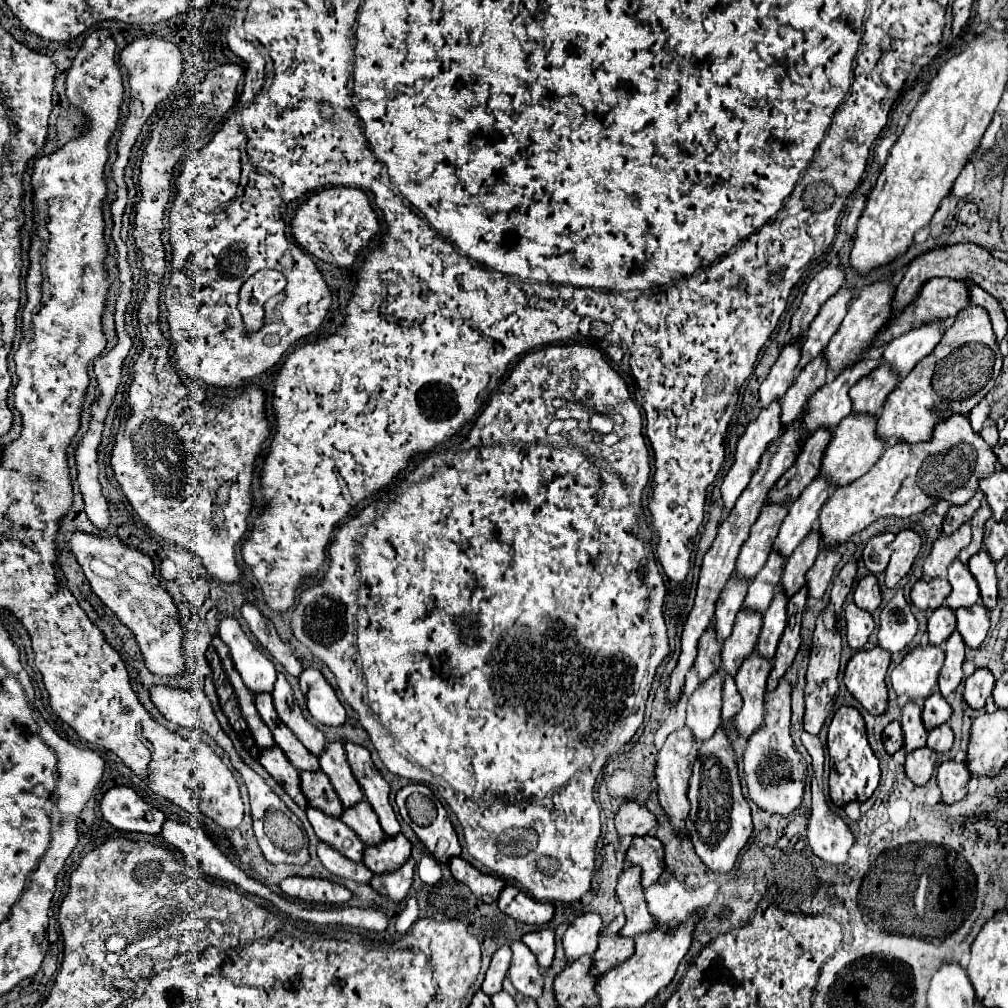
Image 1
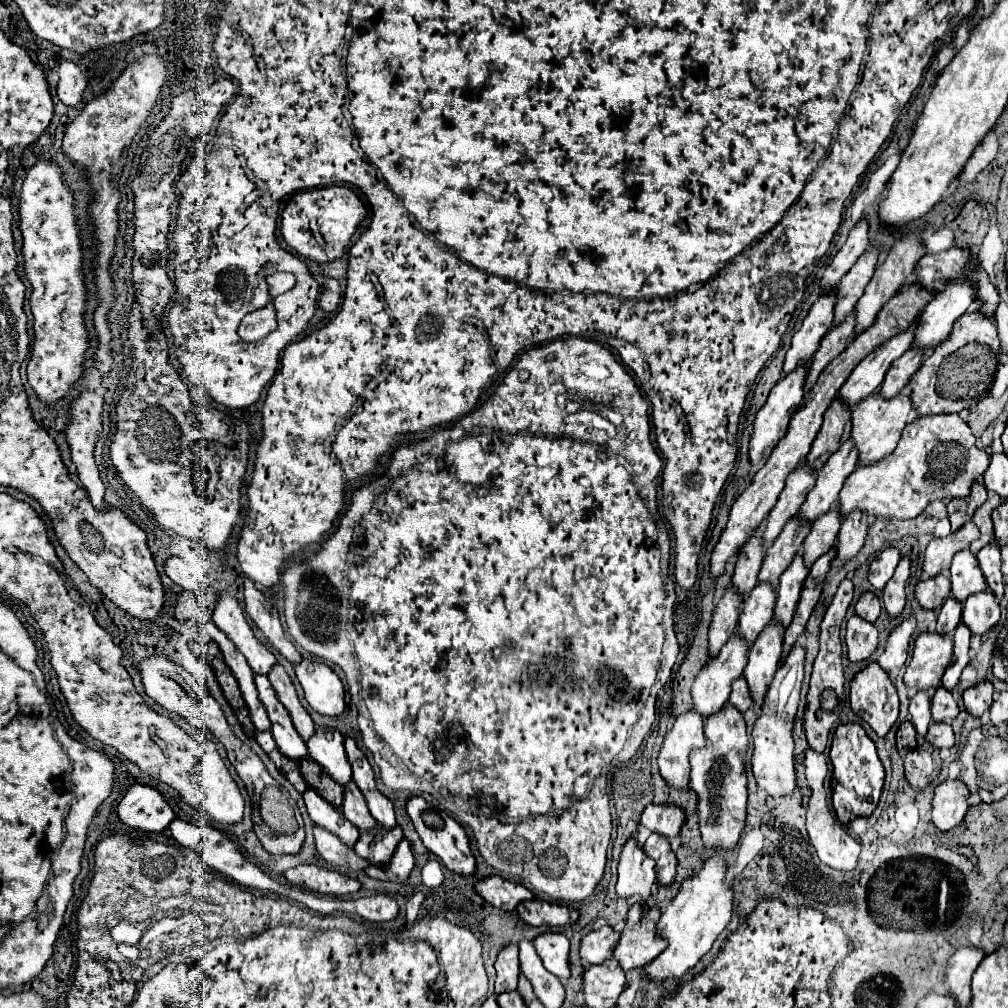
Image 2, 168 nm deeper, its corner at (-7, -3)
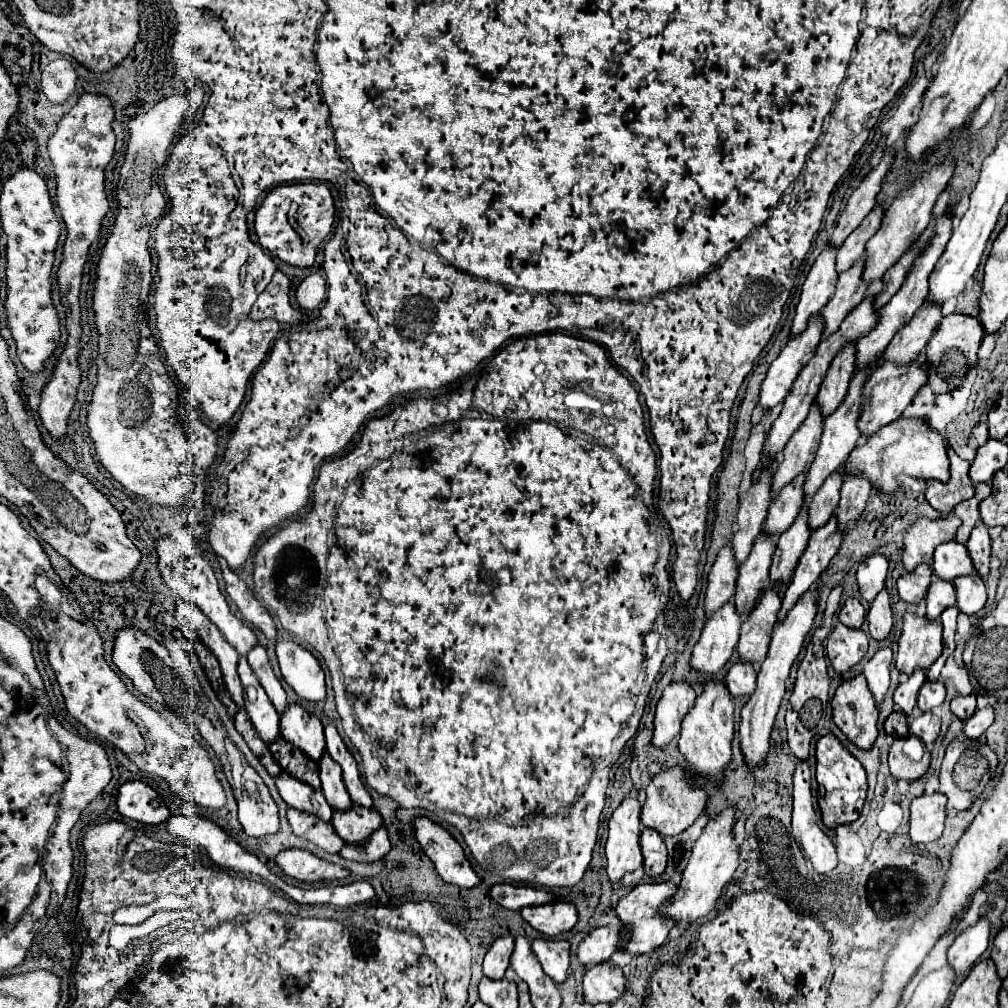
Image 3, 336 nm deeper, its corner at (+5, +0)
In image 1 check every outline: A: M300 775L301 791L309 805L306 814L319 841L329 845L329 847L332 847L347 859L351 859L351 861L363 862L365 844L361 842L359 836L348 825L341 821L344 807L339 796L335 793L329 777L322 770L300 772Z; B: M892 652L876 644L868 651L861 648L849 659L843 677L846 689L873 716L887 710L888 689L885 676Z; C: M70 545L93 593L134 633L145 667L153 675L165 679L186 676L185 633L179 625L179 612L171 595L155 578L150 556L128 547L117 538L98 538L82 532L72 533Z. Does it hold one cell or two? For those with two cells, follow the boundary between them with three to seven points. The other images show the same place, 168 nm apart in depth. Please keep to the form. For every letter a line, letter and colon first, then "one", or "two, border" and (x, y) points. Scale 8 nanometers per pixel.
A: two, border (309, 806), (325, 813), (340, 818)
B: one
C: one

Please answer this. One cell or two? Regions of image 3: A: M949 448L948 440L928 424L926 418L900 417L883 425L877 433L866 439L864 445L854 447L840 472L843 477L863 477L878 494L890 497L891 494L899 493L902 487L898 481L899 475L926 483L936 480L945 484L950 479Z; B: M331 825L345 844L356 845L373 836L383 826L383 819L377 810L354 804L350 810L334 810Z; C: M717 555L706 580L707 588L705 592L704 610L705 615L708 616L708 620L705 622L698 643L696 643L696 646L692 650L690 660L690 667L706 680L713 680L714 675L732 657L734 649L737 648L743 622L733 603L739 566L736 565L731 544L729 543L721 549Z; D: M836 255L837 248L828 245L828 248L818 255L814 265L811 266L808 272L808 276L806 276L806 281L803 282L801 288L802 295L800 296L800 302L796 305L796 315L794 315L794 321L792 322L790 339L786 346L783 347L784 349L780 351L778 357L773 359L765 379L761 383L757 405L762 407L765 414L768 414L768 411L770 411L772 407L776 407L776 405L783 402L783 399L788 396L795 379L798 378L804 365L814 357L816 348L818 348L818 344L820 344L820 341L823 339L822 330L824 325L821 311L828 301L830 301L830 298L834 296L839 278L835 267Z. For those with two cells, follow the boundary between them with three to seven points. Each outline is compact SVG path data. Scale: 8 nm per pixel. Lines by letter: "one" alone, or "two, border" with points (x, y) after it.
A: one
B: one
C: two, border (732, 600), (730, 599), (708, 616)
D: two, border (820, 314), (812, 316), (808, 321), (807, 327), (790, 338)

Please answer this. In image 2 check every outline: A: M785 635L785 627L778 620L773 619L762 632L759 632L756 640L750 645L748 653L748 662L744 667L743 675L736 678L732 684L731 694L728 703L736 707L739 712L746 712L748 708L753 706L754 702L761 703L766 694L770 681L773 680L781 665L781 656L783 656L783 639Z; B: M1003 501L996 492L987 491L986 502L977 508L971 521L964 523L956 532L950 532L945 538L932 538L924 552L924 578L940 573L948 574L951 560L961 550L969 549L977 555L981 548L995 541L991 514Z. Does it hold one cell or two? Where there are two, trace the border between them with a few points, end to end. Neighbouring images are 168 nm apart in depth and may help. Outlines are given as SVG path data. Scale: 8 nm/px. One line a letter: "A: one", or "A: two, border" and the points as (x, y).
A: two, border (743, 674), (750, 695), (755, 701)
B: two, border (971, 520), (979, 531), (979, 535), (969, 544), (969, 548)

